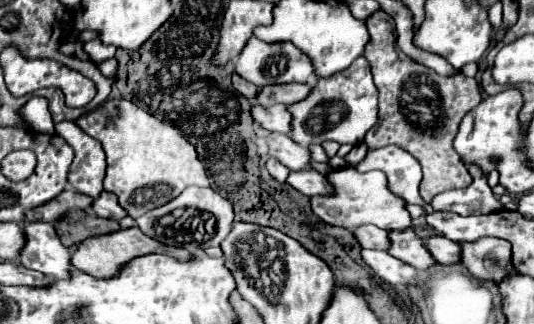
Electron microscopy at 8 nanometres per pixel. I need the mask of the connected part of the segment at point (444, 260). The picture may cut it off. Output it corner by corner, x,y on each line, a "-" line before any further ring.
431,237
425,241
427,249
441,265
457,265
461,263
461,245
447,237

